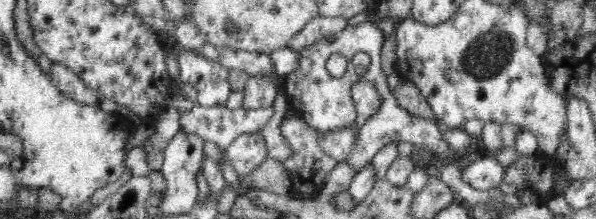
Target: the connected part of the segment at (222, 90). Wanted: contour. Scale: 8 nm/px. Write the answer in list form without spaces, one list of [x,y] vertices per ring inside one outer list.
[[[183,54],[180,63],[182,90],[190,100],[204,107],[225,107],[232,92],[227,66]]]

